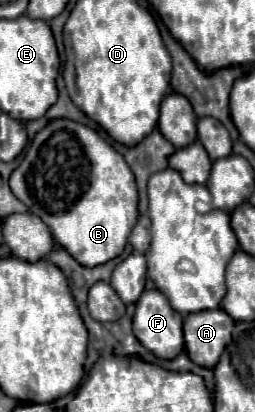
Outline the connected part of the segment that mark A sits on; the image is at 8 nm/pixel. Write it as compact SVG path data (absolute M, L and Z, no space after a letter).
M222 310L192 312L184 318L184 342L190 360L204 368L214 368L222 350L232 340L234 320Z

